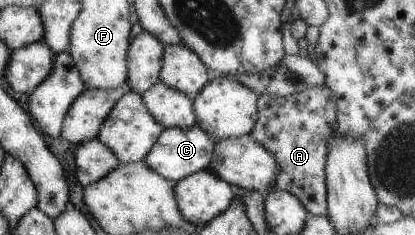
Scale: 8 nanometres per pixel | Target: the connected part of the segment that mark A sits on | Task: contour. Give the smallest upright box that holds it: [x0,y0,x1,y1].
[248,83,337,218]

